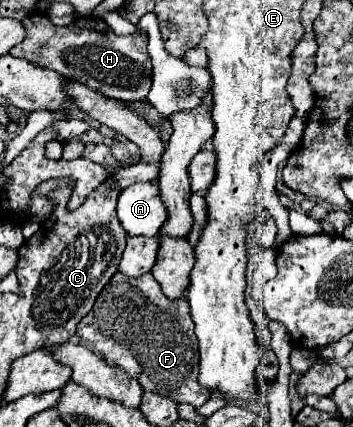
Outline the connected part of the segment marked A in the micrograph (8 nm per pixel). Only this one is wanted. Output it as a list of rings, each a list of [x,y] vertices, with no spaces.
[[[135,183],[119,195],[117,215],[127,235],[153,237],[167,219],[157,183]]]

